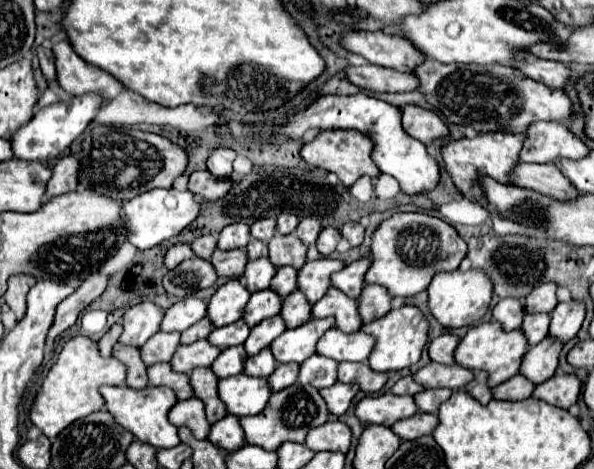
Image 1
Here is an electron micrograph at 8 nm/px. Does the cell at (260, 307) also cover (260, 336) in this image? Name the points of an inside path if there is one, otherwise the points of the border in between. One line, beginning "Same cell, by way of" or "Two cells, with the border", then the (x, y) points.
Two cells, with the border (250, 328), (255, 327), (255, 325), (258, 325), (261, 321), (264, 321), (265, 319), (270, 319), (271, 317), (280, 314)

